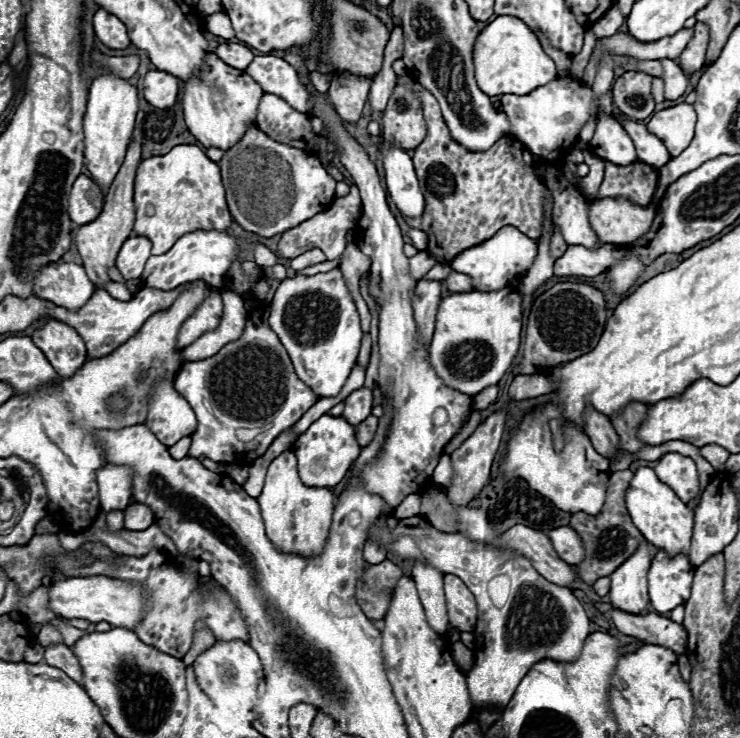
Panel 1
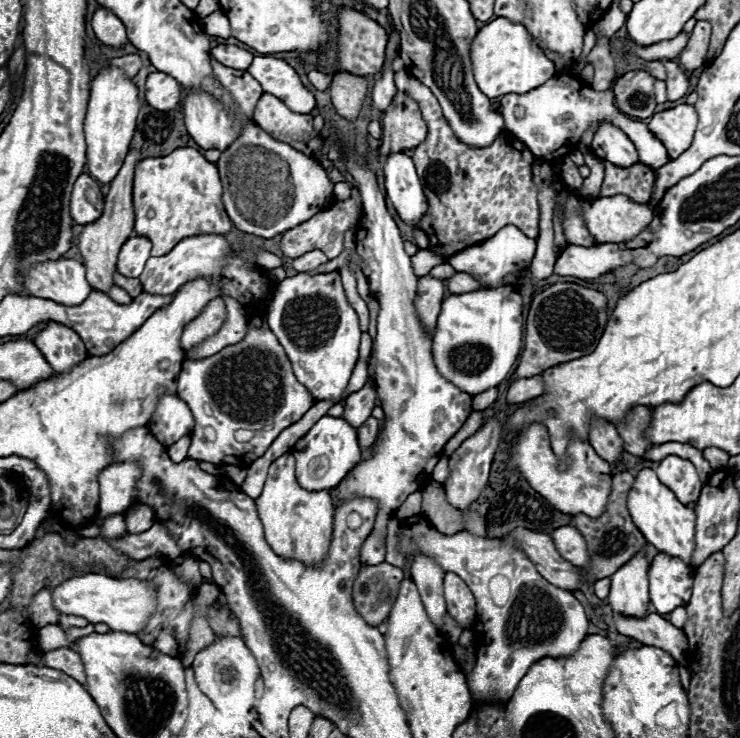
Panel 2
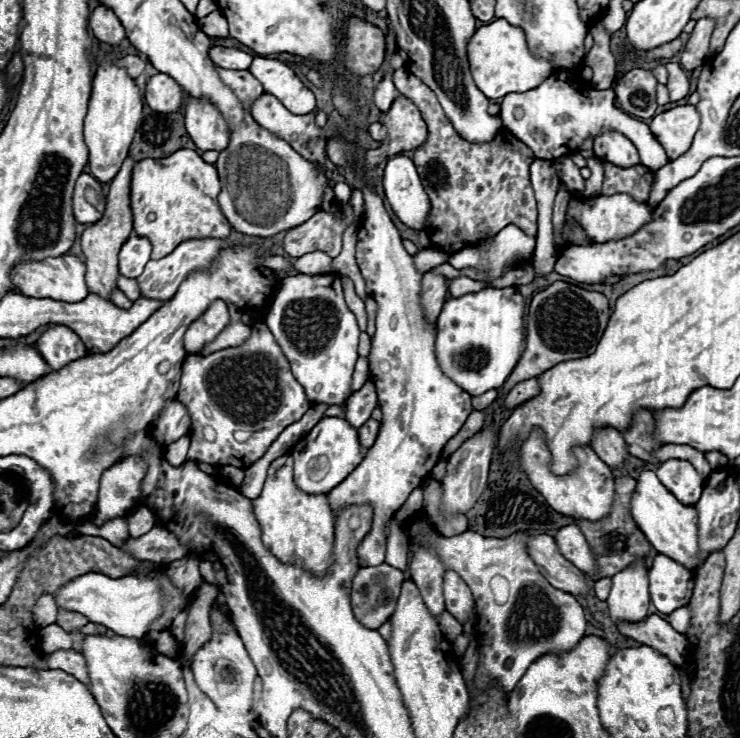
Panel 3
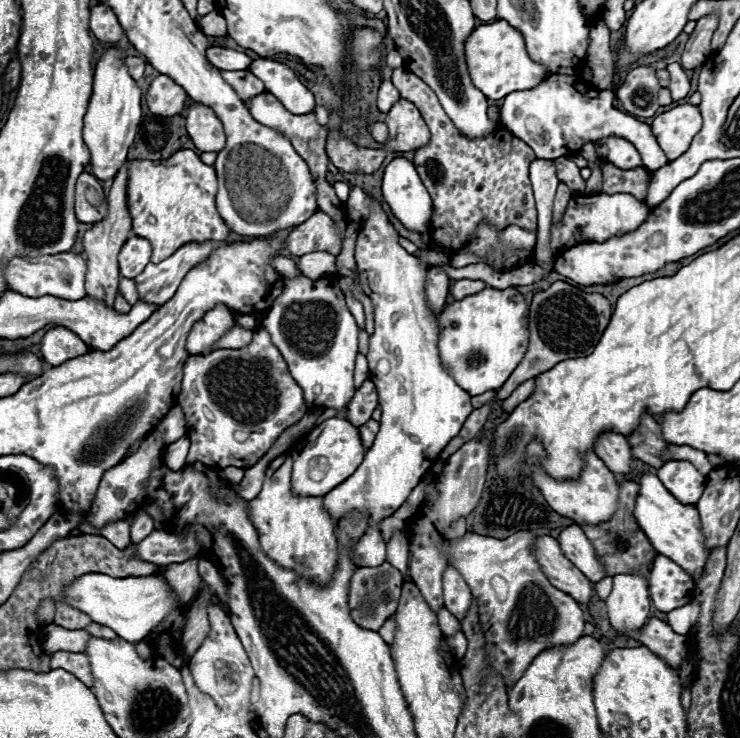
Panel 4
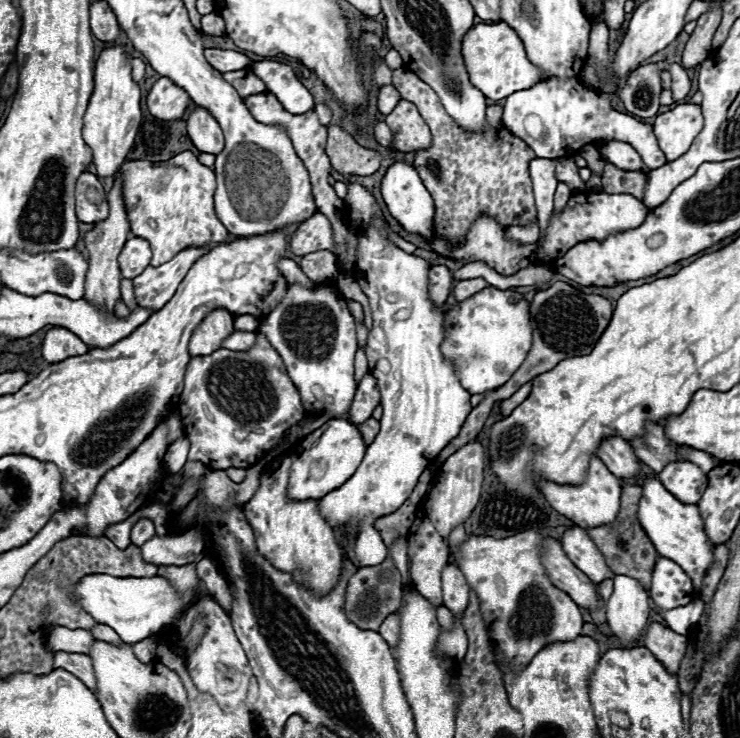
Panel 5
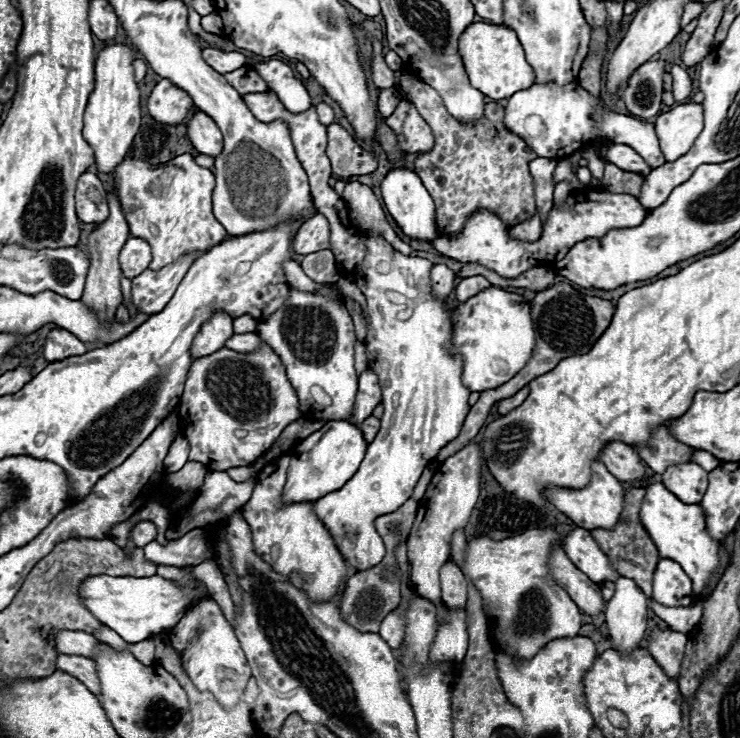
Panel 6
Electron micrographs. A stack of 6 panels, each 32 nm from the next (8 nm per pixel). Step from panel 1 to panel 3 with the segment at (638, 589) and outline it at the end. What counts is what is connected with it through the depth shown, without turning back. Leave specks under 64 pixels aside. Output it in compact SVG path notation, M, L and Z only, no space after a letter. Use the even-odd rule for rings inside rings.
M636 560L612 576L608 610L614 622L644 620L650 608L648 568L644 560Z

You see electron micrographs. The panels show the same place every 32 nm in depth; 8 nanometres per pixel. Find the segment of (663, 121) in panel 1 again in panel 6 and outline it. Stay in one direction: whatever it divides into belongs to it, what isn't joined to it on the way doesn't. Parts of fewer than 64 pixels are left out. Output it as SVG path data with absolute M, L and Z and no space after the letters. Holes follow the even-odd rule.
M678 104L670 112L664 112L654 122L660 148L668 162L684 156L692 148L696 136L702 132L704 110L702 104Z

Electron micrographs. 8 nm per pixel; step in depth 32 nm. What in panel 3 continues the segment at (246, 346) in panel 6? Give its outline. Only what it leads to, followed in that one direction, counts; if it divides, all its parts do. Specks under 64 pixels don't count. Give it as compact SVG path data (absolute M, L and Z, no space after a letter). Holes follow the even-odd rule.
M228 302L228 312L230 312L230 322L226 324L226 328L208 344L204 344L204 348L200 348L198 352L194 352L194 356L210 356L222 348L230 348L230 346L240 346L248 334L250 334L250 328L242 322L242 310L234 304Z

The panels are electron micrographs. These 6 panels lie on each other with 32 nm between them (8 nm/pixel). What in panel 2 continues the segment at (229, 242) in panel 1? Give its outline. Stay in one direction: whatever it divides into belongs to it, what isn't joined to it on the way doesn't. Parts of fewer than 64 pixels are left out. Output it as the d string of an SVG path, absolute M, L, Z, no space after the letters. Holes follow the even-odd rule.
M194 234L182 238L168 254L164 256L152 256L146 262L146 268L140 276L142 290L146 292L156 292L156 294L174 294L184 282L194 280L198 276L216 280L226 266L226 256L234 254L232 242L226 236L220 234Z

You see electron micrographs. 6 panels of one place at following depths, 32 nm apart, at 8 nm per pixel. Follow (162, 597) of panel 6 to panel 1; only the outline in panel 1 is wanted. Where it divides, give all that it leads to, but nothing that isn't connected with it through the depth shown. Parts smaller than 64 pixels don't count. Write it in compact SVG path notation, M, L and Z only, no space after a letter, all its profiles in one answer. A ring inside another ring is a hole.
M88 576L88 578L68 578L58 580L48 588L48 608L60 618L84 618L90 622L110 622L114 628L122 626L134 630L144 612L142 588L136 584L126 584L106 576Z

